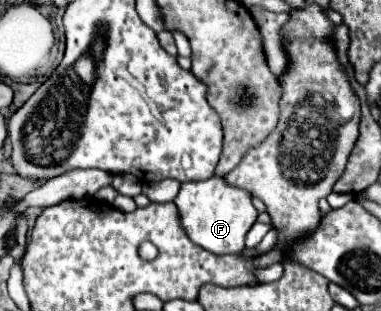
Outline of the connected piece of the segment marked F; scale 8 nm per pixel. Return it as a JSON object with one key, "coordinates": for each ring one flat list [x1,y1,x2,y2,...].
{"coordinates":[[214,176,212,180,200,180,194,184,182,184,180,194,174,200,178,208,178,218,184,232,190,240,212,252,212,254,238,254,244,248,246,232,256,222,258,210,254,208,250,194,246,190,224,184,222,178]]}

